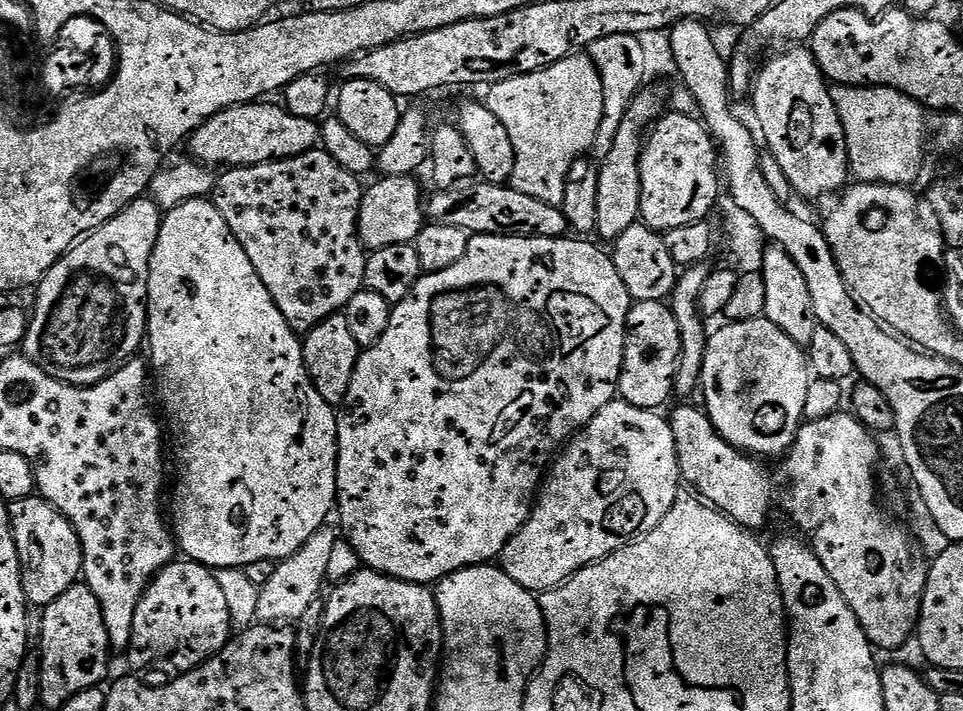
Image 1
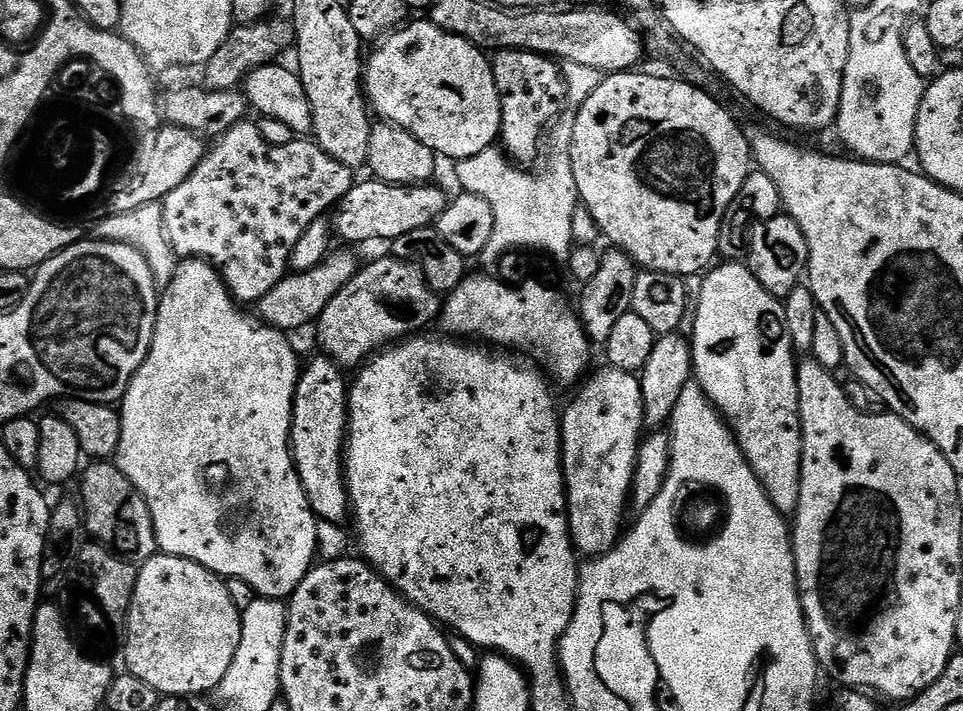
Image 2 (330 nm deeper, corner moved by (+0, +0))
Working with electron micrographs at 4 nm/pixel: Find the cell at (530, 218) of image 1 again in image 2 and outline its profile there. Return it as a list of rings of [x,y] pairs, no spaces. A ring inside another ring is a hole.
[[[367,178],[361,182],[353,183],[352,189],[346,193],[339,204],[335,205],[336,220],[334,219],[334,232],[348,244],[368,244],[371,240],[385,240],[391,242],[402,238],[402,234],[410,234],[410,230],[427,228],[442,214],[442,210],[449,202],[449,197],[444,196],[440,188],[435,188],[435,183],[425,182],[415,186],[407,184],[388,184],[385,180]]]

